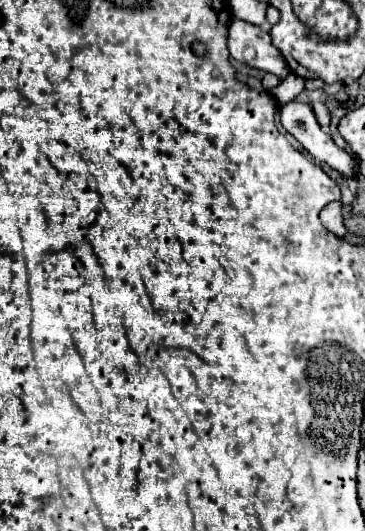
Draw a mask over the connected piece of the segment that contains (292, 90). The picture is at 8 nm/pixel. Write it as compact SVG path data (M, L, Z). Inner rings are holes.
M290 73L278 87L270 89L270 95L272 95L280 105L284 105L284 103L296 99L302 89L304 89L304 79L298 77L298 75L294 75L294 73Z

